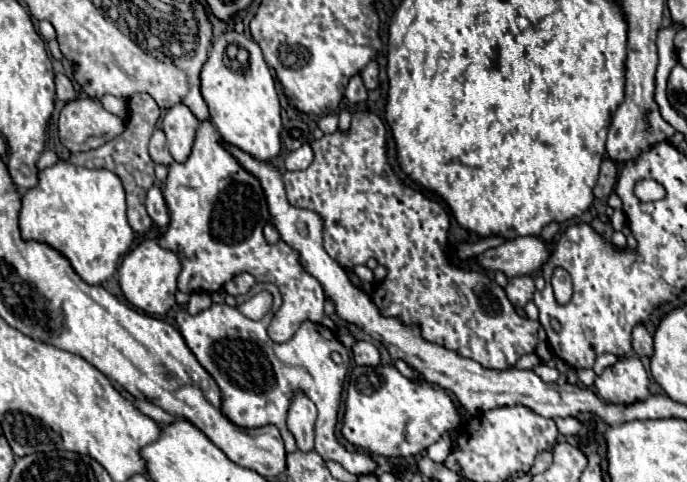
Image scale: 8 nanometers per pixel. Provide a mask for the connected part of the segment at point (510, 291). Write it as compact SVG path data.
M516 276L508 280L508 286L504 288L508 300L514 306L524 306L528 300L532 300L534 294L534 280L530 276Z

